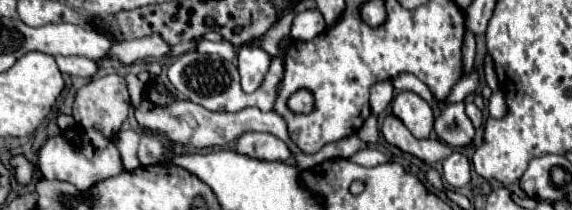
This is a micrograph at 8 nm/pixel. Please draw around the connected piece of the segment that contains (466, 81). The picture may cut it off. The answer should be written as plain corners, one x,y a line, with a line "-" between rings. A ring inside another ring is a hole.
472,72
472,74
464,76
462,80
458,80
458,82
454,84
454,88
450,90
450,94
446,96
446,102
450,104
450,102
460,102
460,100
464,100
468,94
472,94
472,92
476,90
476,86
478,86
478,74

